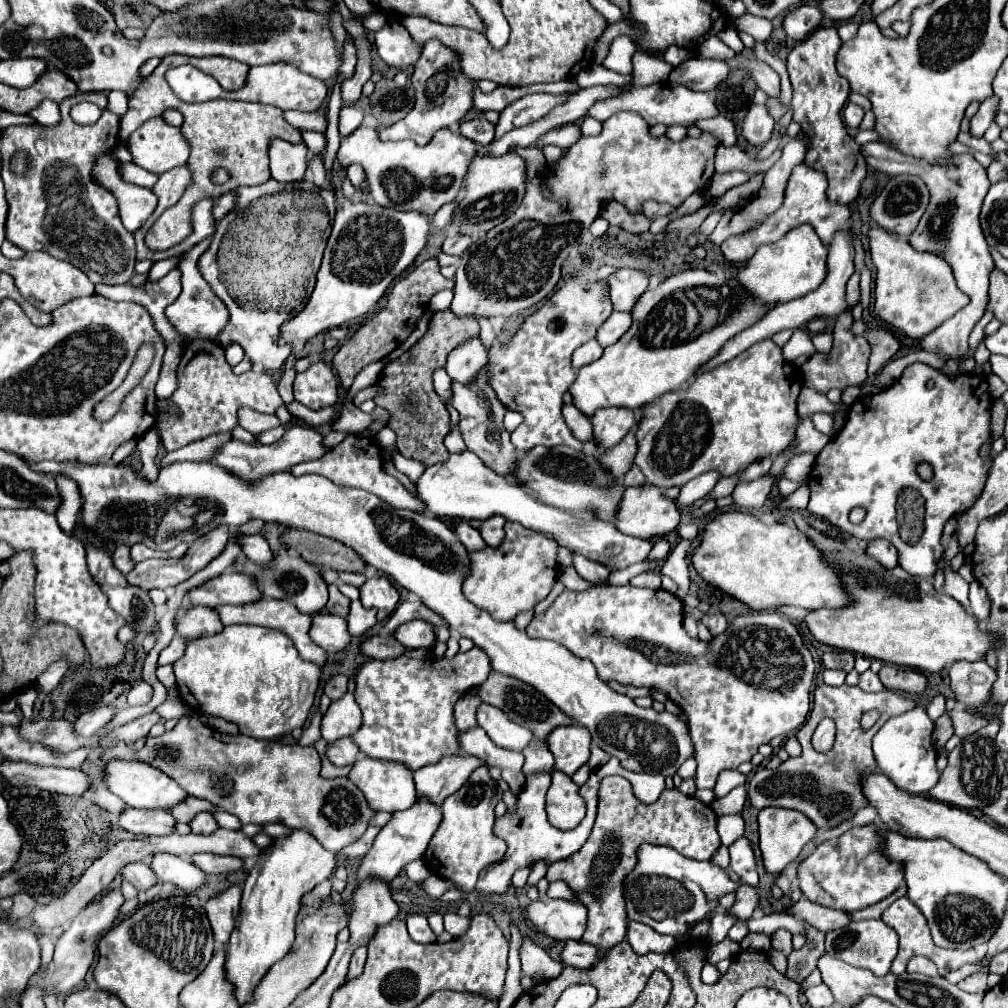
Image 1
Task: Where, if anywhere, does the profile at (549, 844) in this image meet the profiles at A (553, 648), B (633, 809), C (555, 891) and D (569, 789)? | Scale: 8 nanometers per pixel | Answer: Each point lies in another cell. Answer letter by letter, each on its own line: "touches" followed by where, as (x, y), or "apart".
A: touches (635, 771)
B: touches (632, 792)
C: apart
D: touches (546, 810)

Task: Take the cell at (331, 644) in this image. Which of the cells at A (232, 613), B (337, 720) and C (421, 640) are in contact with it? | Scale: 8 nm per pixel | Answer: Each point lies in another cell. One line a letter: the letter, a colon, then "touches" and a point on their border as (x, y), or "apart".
A: touches (313, 640)
B: apart
C: apart

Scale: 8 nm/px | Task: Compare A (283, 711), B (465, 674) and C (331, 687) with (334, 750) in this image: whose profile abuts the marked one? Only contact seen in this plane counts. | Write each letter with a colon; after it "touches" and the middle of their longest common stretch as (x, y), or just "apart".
A: apart
B: touches (356, 746)
C: apart

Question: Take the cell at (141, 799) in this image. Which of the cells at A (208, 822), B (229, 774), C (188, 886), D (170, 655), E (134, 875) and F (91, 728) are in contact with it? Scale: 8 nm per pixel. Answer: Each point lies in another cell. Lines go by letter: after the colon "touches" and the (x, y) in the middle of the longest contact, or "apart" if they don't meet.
A: apart
B: touches (161, 772)
C: apart
D: apart
E: apart
F: apart

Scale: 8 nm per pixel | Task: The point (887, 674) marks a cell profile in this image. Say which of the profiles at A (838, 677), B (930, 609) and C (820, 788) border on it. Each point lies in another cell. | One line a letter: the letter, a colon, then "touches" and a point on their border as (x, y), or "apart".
A: apart
B: touches (906, 667)
C: touches (900, 691)

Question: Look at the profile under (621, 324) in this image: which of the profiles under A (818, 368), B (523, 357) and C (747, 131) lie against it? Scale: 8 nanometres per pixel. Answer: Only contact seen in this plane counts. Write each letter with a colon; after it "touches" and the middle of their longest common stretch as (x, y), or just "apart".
A: apart
B: touches (602, 324)
C: apart

